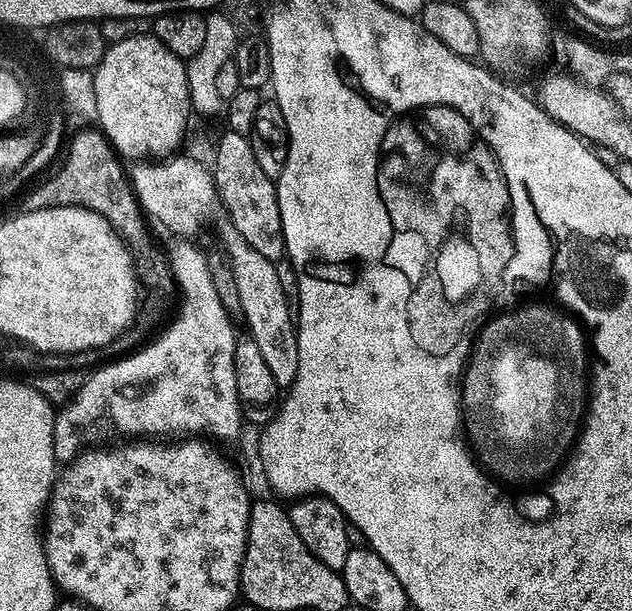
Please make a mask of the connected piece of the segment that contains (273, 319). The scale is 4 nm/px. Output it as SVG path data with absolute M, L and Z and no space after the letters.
M226 229L221 239L225 242L225 251L229 254L227 266L233 273L235 289L239 293L240 314L245 315L245 323L249 326L248 338L259 345L259 354L267 369L271 369L271 377L275 377L278 388L288 389L299 369L299 349L295 315L291 310L290 296L289 299L285 296L285 283L277 272L278 264L263 257L263 253L255 253L238 231Z

